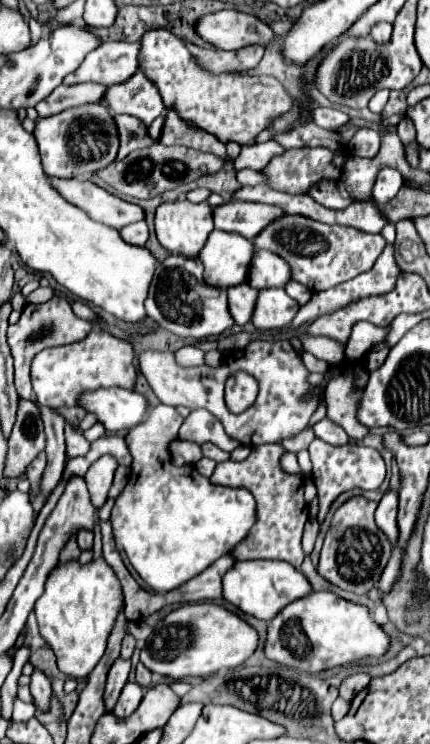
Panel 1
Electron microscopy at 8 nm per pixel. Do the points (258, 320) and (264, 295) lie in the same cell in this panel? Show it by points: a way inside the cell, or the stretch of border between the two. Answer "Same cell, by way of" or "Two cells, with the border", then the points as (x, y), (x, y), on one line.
Same cell, by way of (261, 308)

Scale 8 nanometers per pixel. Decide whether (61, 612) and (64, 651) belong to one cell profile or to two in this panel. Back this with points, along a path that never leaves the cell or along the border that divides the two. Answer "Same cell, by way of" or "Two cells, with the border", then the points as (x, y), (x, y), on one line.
Same cell, by way of (62, 630)

